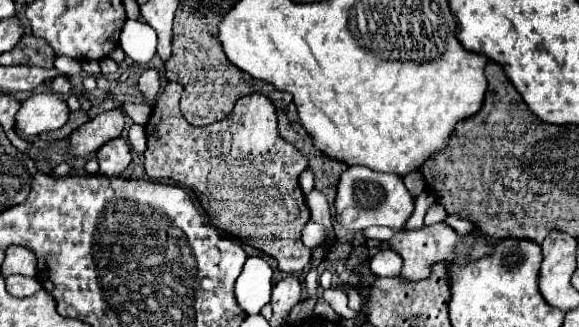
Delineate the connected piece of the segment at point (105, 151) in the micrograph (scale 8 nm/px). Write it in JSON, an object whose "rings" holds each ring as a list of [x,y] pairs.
{"rings":[[[110,140],[96,152],[96,160],[100,164],[100,174],[118,176],[132,162],[130,146],[124,140]]]}

